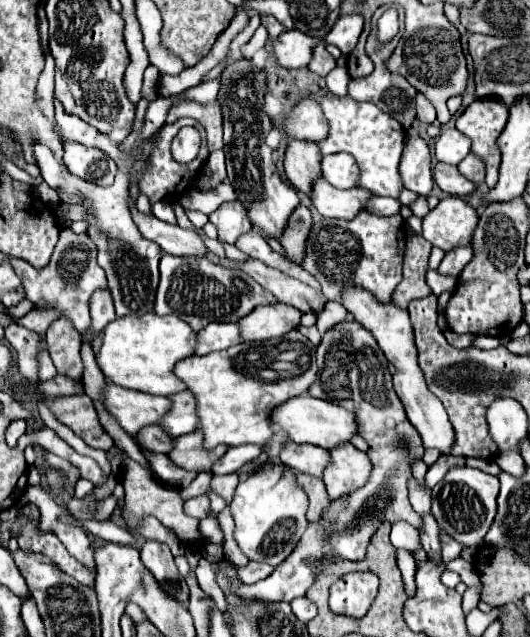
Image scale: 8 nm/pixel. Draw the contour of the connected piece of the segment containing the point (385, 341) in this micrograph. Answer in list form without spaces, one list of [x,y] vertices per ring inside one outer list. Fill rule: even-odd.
[[[358,287],[346,289],[344,295],[342,295],[342,303],[356,317],[356,321],[372,333],[372,337],[378,341],[380,349],[384,351],[386,359],[396,367],[394,391],[398,393],[398,397],[400,397],[400,401],[406,409],[406,415],[408,415],[410,423],[420,433],[424,447],[436,447],[442,455],[448,455],[448,451],[454,443],[452,423],[448,421],[446,409],[442,407],[440,399],[436,395],[432,395],[428,391],[426,383],[424,383],[424,375],[418,367],[418,351],[416,351],[416,345],[414,345],[414,333],[410,331],[408,311],[402,311],[402,309],[394,307],[392,303],[382,305],[368,291],[362,291]]]

